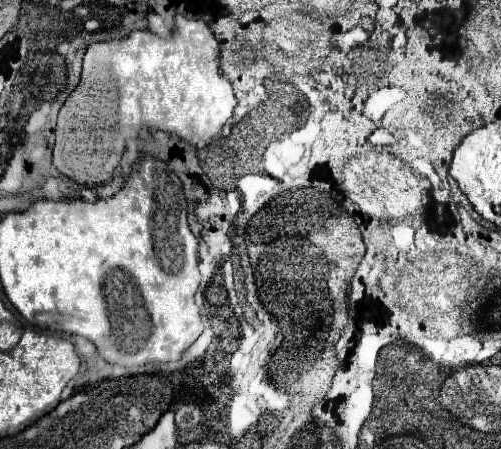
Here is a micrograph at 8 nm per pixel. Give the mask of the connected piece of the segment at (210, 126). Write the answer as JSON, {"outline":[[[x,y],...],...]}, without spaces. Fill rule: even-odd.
{"outline":[[[176,16],[176,30],[170,40],[164,40],[148,30],[136,30],[124,40],[90,44],[84,56],[82,80],[78,88],[68,96],[58,114],[54,166],[80,186],[96,188],[114,176],[120,158],[126,150],[126,142],[138,138],[140,130],[162,130],[180,136],[192,146],[212,142],[232,118],[238,104],[232,84],[220,74],[218,68],[218,42],[210,26],[202,20],[188,20]]]}

